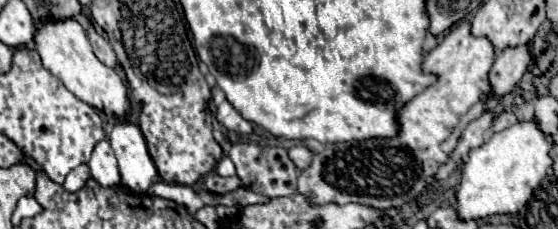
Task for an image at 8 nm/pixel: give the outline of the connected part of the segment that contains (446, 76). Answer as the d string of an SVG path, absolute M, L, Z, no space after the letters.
M469 22L453 26L443 42L423 58L423 72L435 74L437 80L397 112L397 136L327 144L323 152L313 156L311 166L299 174L297 192L307 196L311 206L355 202L389 210L411 204L425 190L427 178L433 178L449 162L465 126L483 112L483 100L489 96L487 72L493 60L491 42L473 38Z

